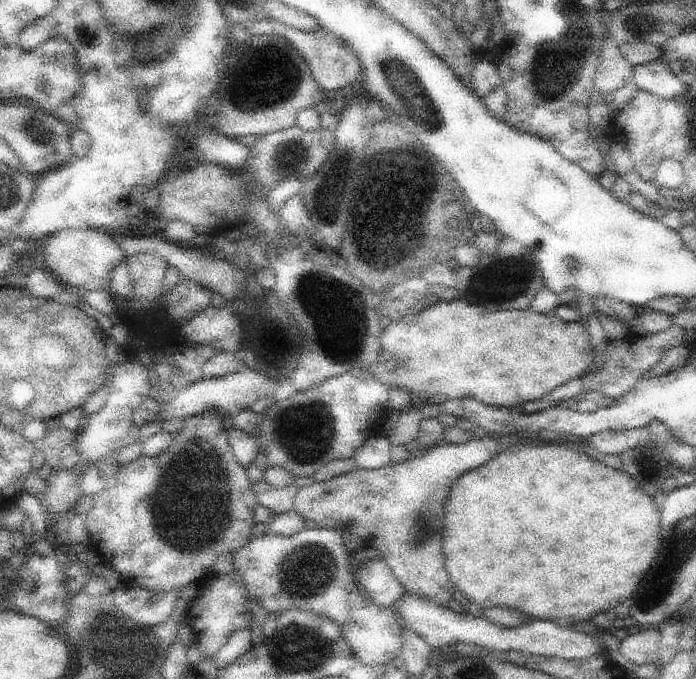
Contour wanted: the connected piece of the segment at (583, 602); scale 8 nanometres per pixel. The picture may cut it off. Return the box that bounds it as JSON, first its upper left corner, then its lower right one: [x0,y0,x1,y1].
[441,442,661,628]

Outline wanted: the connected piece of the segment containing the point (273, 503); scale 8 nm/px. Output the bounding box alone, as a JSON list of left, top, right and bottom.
[251,480,299,516]

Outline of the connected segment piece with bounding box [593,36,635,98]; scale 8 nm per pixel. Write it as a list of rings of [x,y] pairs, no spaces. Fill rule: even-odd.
[[[605,36],[605,42],[601,46],[597,72],[593,78],[593,86],[603,94],[603,98],[609,98],[619,88],[633,82],[633,70],[635,70],[635,66],[631,66],[621,56],[619,46],[609,36]]]

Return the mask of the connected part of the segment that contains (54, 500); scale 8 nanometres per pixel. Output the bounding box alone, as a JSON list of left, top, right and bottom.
[45,470,85,512]

